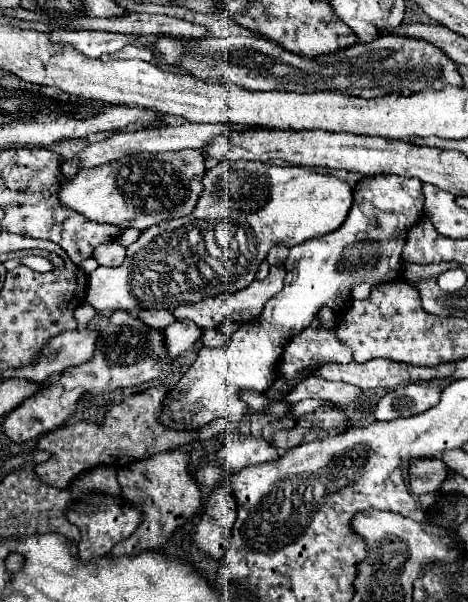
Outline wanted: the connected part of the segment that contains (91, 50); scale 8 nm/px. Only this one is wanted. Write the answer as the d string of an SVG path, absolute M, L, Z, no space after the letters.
M54 30L50 32L54 44L68 44L88 58L100 58L102 54L114 54L126 44L134 42L134 36L112 32L86 32L86 30Z

